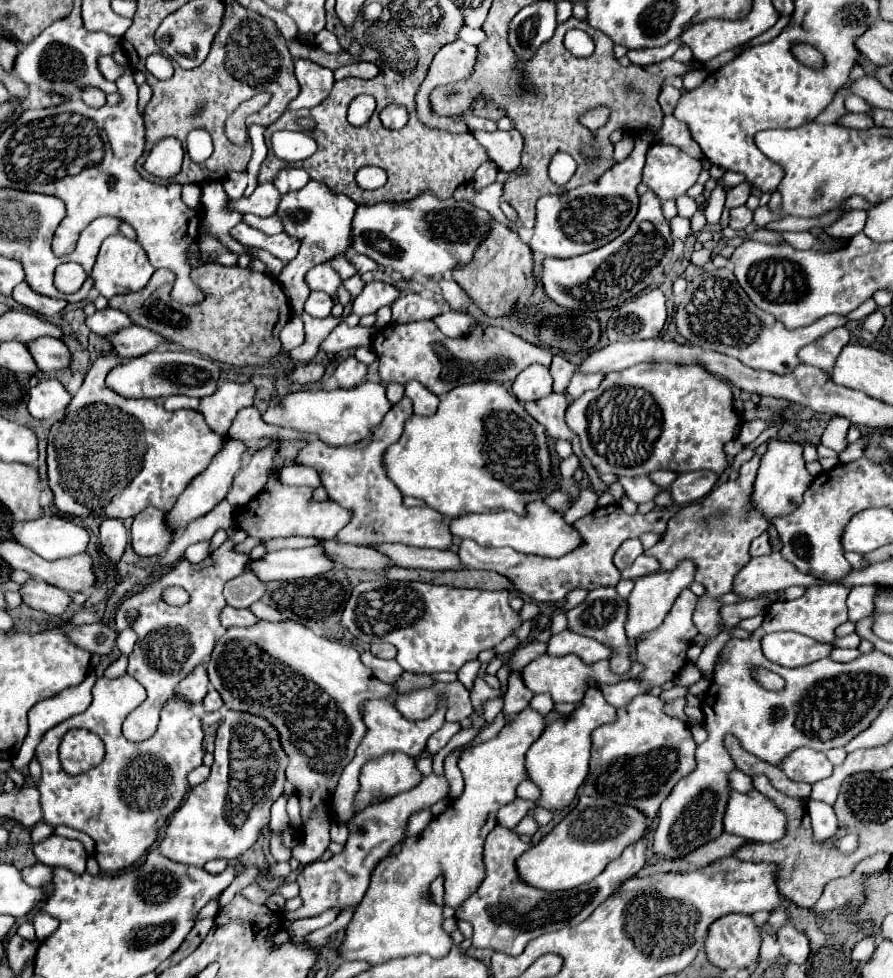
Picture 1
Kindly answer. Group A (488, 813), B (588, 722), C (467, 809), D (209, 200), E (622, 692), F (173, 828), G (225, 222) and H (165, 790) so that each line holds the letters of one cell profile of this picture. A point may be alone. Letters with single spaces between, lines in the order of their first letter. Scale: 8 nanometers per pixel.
A C
B
D G
E
F
H

